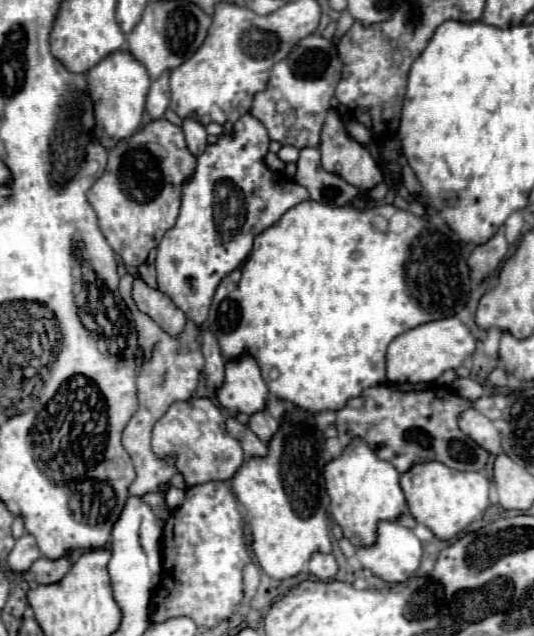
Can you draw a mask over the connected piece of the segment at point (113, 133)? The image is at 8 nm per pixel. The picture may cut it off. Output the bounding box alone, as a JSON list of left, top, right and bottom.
[88,50,150,148]

